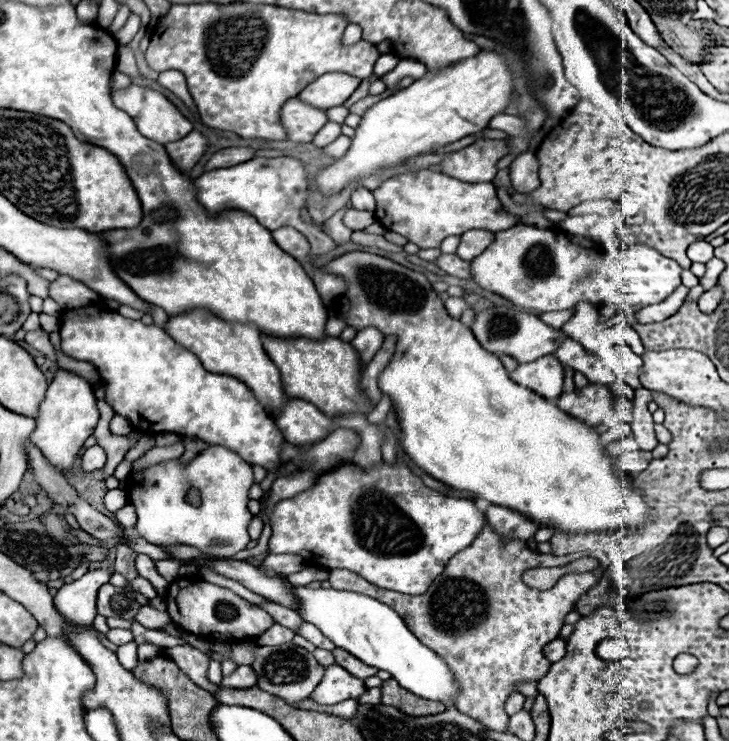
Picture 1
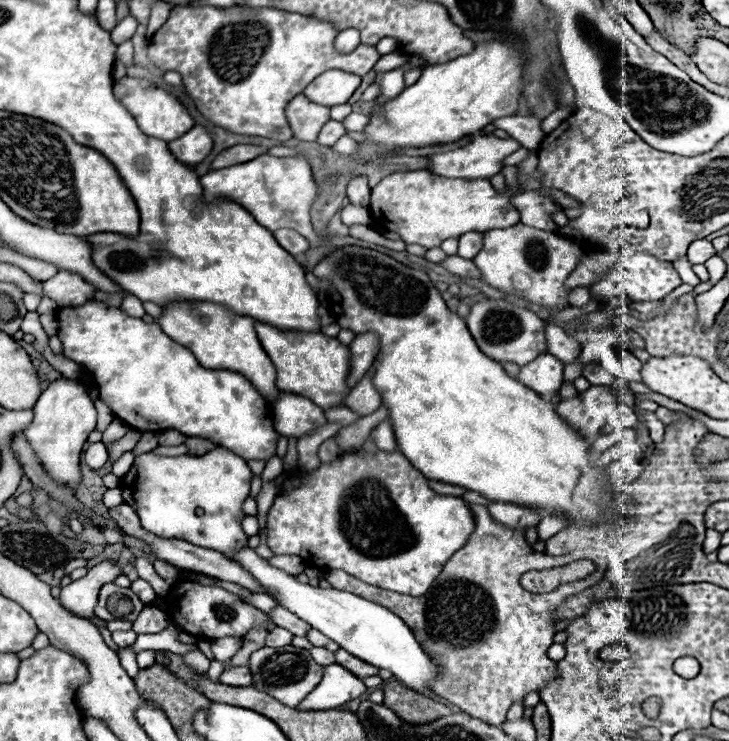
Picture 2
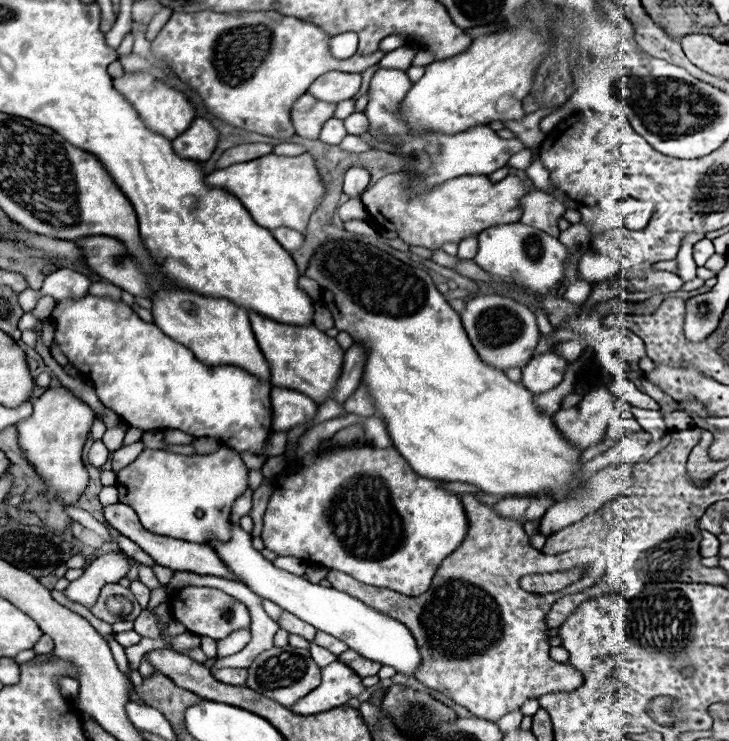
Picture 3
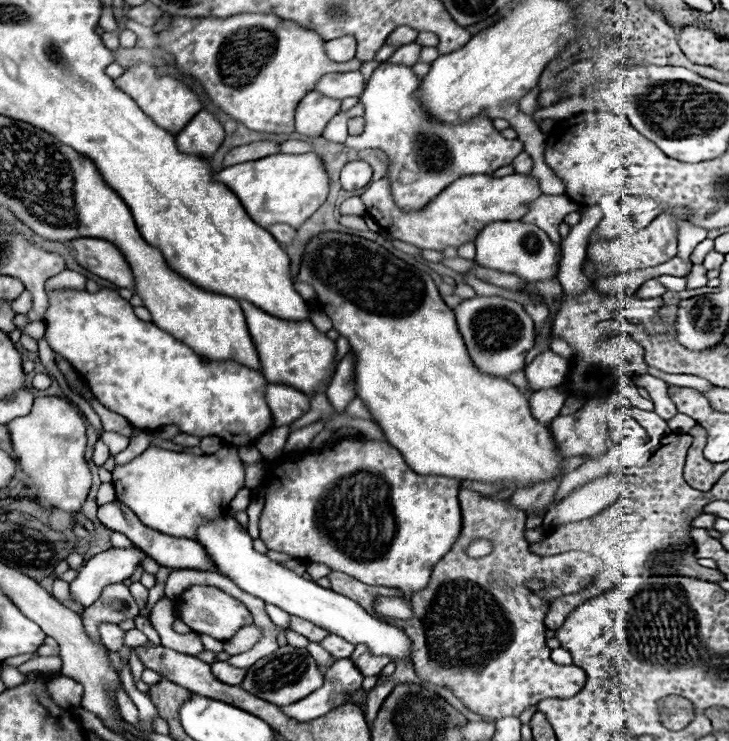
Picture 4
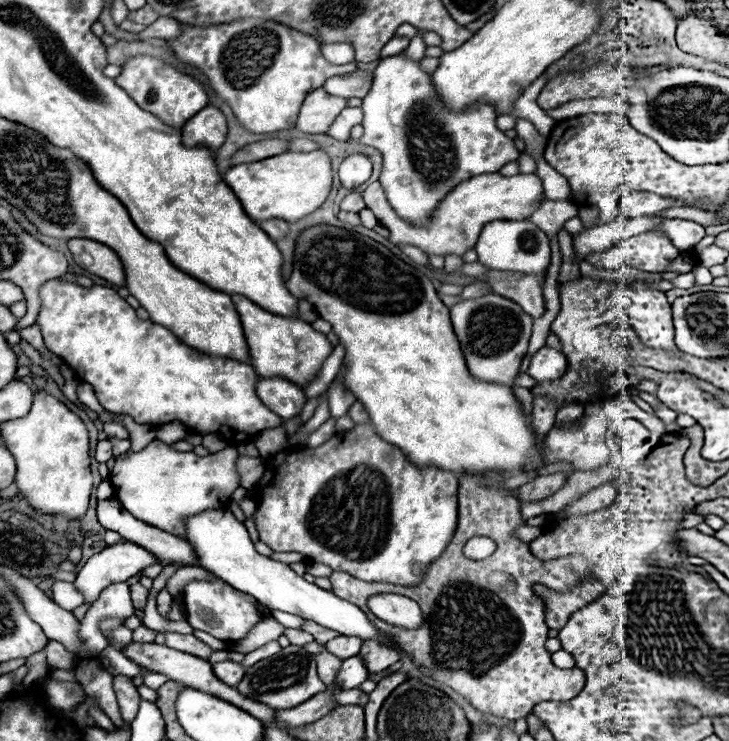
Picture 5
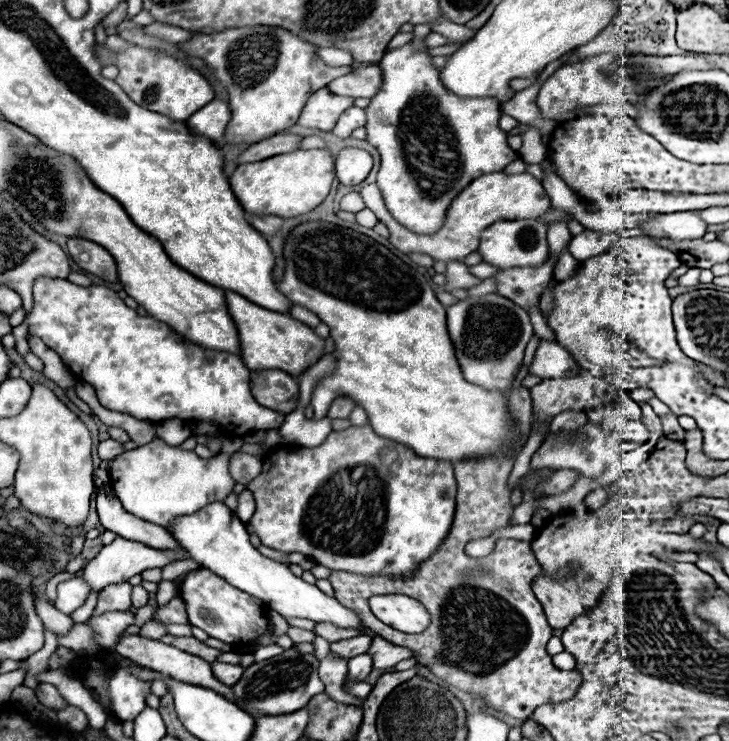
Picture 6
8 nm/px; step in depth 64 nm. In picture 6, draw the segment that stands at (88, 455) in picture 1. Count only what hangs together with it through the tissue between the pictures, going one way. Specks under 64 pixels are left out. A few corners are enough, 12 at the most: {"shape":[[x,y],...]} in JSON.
{"shape":[[104,440],[98,446],[102,460],[114,460],[124,452],[122,442]]}

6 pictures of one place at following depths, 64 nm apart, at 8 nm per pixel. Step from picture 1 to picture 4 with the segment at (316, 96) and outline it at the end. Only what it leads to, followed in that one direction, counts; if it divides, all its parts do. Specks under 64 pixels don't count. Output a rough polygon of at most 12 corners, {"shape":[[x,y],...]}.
{"shape":[[360,70],[326,74],[314,90],[330,98],[362,96]]}

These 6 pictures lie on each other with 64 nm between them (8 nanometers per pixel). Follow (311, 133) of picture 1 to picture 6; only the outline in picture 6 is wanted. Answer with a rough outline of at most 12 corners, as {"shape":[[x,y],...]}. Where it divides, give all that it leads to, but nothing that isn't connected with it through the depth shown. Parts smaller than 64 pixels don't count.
{"shape":[[328,88],[308,98],[298,124],[330,132],[354,98]]}

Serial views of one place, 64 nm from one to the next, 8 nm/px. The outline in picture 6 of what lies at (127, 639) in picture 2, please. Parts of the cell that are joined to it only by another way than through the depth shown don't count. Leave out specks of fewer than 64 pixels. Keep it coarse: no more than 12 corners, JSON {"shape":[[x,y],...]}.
{"shape":[[146,622],[140,636],[162,638],[168,634],[164,624]]}

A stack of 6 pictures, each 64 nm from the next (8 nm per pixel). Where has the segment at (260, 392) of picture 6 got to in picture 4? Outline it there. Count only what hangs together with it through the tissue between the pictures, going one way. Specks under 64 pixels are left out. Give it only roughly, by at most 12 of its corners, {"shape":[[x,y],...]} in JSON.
{"shape":[[266,384],[274,426],[288,426],[310,408],[304,392]]}

